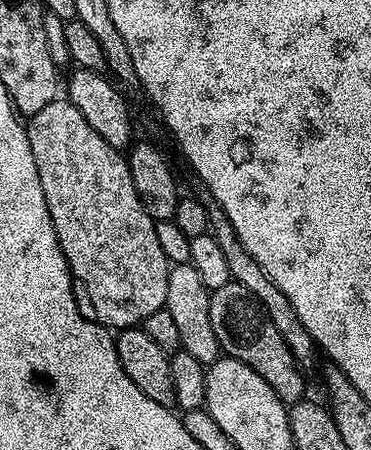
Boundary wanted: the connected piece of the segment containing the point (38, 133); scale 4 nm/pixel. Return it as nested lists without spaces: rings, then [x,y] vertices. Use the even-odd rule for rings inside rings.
[[[64,97],[50,101],[50,105],[46,105],[46,109],[34,113],[27,120],[26,126],[30,137],[30,149],[34,152],[34,165],[38,165],[38,177],[42,181],[42,193],[46,193],[46,205],[50,209],[50,217],[54,221],[54,233],[58,237],[68,267],[72,270],[76,304],[80,307],[80,312],[95,319],[97,323],[104,324],[109,329],[123,329],[143,324],[144,319],[150,317],[150,313],[165,310],[164,302],[166,301],[170,264],[166,253],[162,253],[162,245],[158,245],[157,220],[150,217],[150,213],[142,205],[142,201],[134,189],[134,181],[130,177],[127,158],[117,148],[106,145],[106,141],[102,141],[102,137],[98,137],[98,133],[94,133],[94,129],[90,129],[90,121],[86,121],[86,117],[82,117],[80,110]]]

